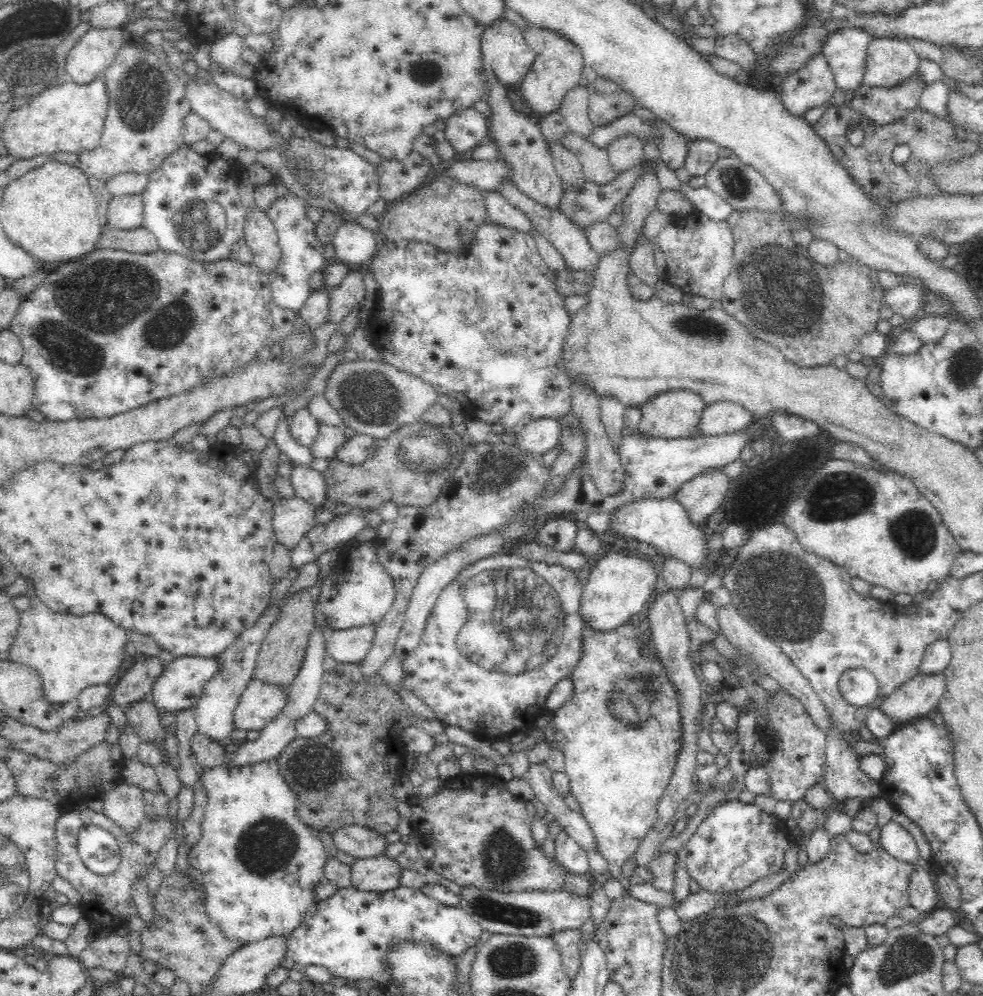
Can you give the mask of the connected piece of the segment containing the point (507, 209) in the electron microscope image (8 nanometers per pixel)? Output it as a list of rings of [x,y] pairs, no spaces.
[[[492,190],[484,191],[482,196],[487,220],[529,233],[530,227],[532,227],[529,218],[515,206],[512,206],[504,195]]]

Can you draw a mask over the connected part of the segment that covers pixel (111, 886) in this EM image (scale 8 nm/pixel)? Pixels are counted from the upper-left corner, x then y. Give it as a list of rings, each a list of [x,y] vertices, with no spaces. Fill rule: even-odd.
[[[66,808],[65,812],[56,819],[54,840],[57,874],[80,893],[81,900],[79,900],[78,907],[81,910],[82,918],[87,918],[89,924],[95,926],[95,930],[114,932],[116,928],[127,925],[126,923],[132,916],[139,916],[136,903],[132,899],[132,890],[134,890],[132,886],[136,880],[145,880],[151,869],[156,866],[162,846],[172,838],[175,820],[175,813],[172,812],[168,814],[168,817],[156,815],[152,818],[147,816],[140,826],[128,833],[120,825],[111,821],[103,812],[95,812],[89,808],[80,811]],[[92,824],[112,833],[120,842],[122,860],[120,867],[113,874],[98,875],[88,871],[76,852],[80,830],[84,826],[92,826]]]

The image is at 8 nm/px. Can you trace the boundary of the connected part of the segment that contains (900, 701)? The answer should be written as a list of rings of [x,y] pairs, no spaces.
[[[920,673],[888,694],[879,708],[896,725],[931,716],[942,700],[946,686],[944,673]]]

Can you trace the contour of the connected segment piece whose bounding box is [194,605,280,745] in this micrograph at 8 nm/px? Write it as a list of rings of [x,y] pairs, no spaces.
[[[280,605],[270,606],[253,628],[246,630],[243,636],[238,638],[238,641],[234,641],[233,645],[226,648],[217,657],[219,672],[204,686],[202,696],[194,704],[195,720],[199,732],[217,745],[225,742],[228,738],[230,739],[231,734],[235,731],[234,710],[236,710],[244,687],[254,675],[255,662],[262,644],[262,638],[270,630],[270,626],[278,618],[278,614],[280,614]]]

